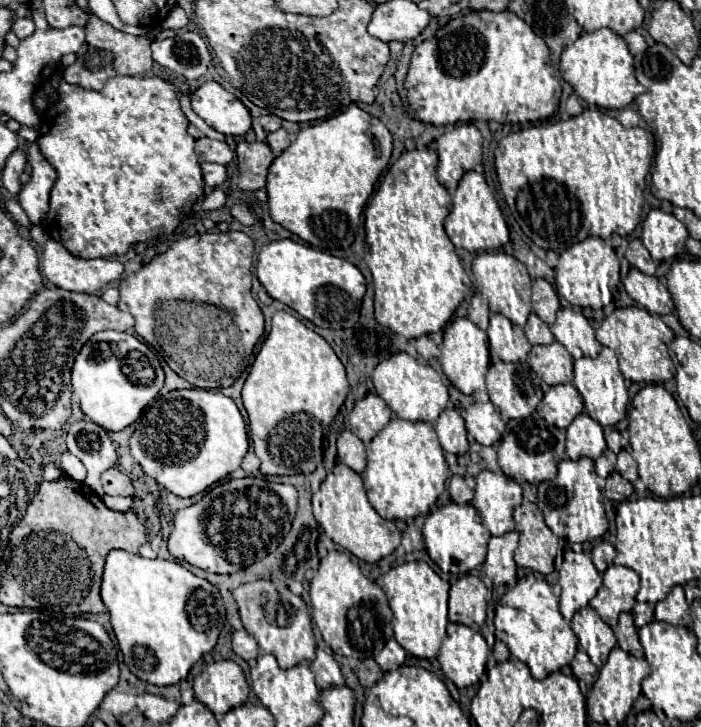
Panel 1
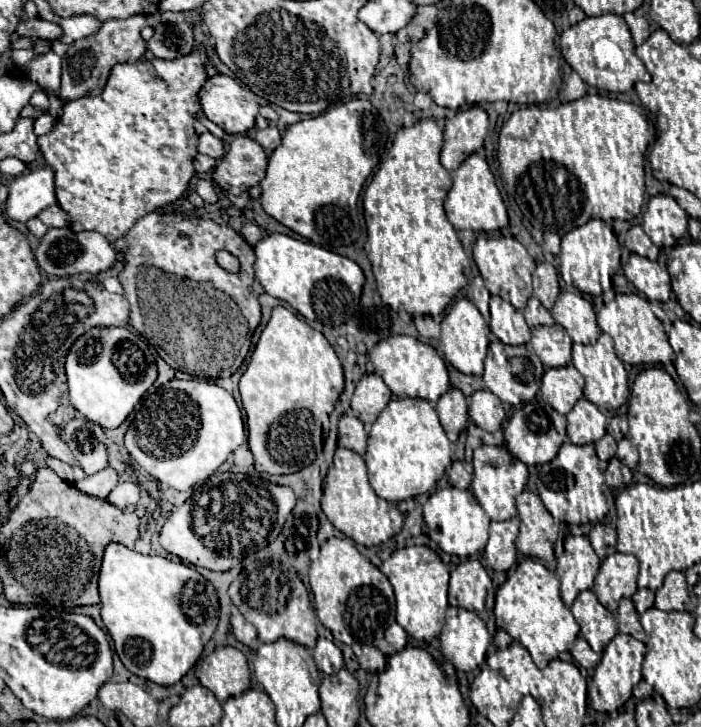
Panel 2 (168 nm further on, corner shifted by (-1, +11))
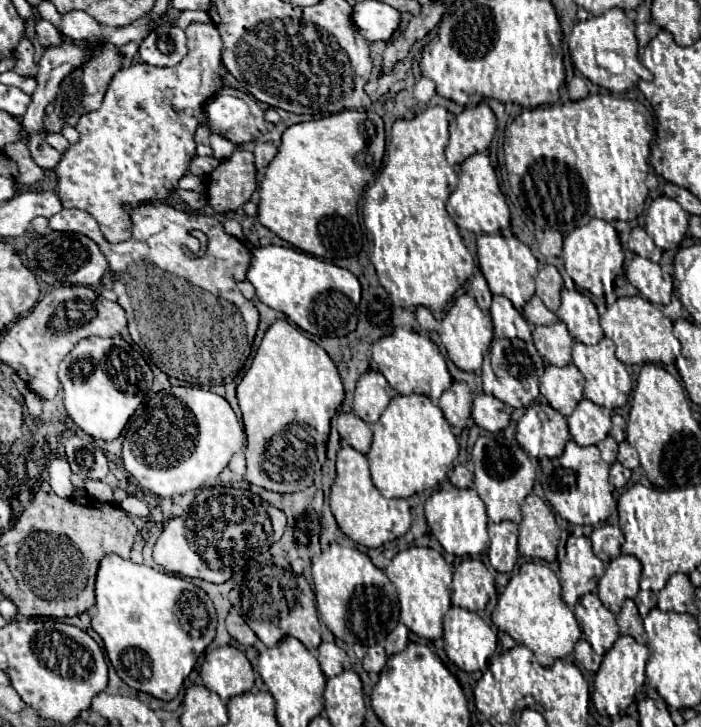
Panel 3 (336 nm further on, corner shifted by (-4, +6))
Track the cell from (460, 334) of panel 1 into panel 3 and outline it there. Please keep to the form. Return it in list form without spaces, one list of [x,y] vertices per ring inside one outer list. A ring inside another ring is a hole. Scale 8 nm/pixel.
[[[462,294],[454,300],[452,308],[446,312],[446,316],[440,322],[440,340],[448,352],[448,358],[466,372],[478,372],[482,366],[482,358],[492,342],[492,320],[488,314],[476,306],[476,300],[468,294]]]

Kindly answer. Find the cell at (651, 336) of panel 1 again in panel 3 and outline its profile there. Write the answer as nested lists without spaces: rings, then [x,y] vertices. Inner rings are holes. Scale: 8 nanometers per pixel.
[[[628,296],[628,298],[618,298],[613,305],[607,307],[606,313],[600,317],[600,323],[604,330],[604,335],[614,340],[616,344],[616,358],[624,364],[672,364],[681,356],[681,344],[673,335],[673,322],[661,311],[658,304],[650,304],[642,296]]]

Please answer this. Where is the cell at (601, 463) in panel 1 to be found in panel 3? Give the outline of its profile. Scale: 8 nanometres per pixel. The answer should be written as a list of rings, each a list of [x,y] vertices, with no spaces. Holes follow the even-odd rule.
[[[606,436],[602,442],[596,444],[598,450],[602,452],[602,460],[608,462],[608,464],[614,464],[616,462],[616,456],[618,456],[618,442],[612,438],[612,436]]]

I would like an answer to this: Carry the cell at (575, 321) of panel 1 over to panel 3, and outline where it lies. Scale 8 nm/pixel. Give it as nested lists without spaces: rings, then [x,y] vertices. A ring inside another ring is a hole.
[[[562,290],[562,304],[556,316],[566,324],[570,336],[582,344],[596,344],[604,338],[596,306],[578,290]]]

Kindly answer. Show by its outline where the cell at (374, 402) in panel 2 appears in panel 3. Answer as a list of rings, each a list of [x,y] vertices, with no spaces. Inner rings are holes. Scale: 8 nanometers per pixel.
[[[368,370],[358,378],[352,408],[364,422],[374,424],[396,394],[398,392],[388,384],[388,380],[380,372]]]

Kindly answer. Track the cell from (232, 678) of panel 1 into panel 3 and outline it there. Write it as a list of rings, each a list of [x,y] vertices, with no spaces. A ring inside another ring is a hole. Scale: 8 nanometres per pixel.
[[[220,646],[206,652],[200,676],[204,686],[216,692],[224,702],[252,690],[256,680],[248,658],[234,646]]]

